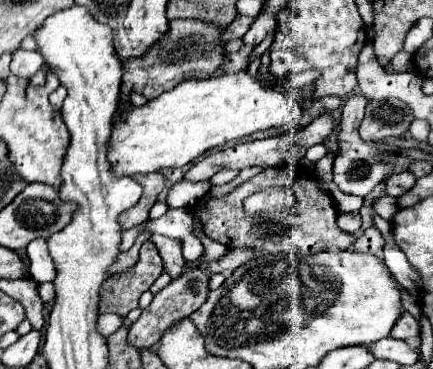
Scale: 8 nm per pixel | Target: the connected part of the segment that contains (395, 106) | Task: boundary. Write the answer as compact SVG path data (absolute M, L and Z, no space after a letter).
M397 98L369 100L359 134L367 142L383 142L389 136L403 136L413 122L411 108Z

